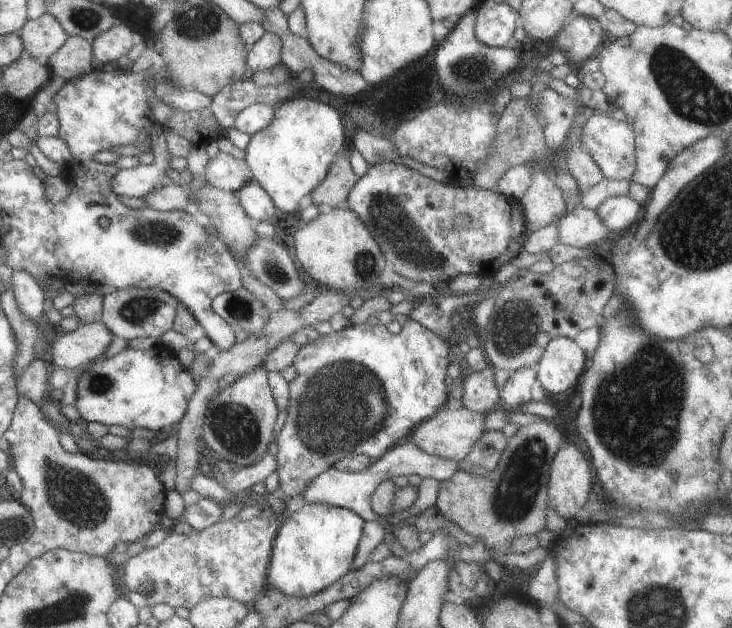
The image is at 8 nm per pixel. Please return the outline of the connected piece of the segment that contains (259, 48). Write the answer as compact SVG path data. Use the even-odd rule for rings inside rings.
M266 32L258 42L249 49L246 64L252 72L260 70L268 70L272 66L277 66L281 62L282 40L272 34Z

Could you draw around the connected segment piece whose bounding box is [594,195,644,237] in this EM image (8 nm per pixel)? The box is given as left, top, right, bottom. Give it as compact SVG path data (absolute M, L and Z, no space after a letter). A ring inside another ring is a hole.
M626 195L606 198L602 204L594 209L596 216L602 220L602 224L610 230L613 236L618 236L620 231L630 228L630 225L638 218L640 209L644 206L634 202Z

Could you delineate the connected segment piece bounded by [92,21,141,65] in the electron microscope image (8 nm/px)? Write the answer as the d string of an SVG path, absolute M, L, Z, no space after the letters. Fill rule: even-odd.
M118 21L92 42L92 57L94 56L94 60L103 65L118 61L140 41L139 34L132 32L128 26Z

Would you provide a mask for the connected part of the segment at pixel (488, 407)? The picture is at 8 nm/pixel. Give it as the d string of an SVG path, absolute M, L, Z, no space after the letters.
M486 367L482 372L470 374L464 379L462 404L471 412L486 416L496 410L500 392L495 383L495 369Z

